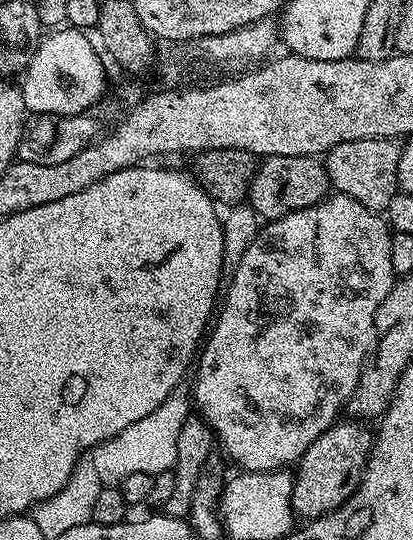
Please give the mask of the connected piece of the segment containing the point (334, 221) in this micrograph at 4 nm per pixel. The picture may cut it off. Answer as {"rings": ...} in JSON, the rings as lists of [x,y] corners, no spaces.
{"rings":[[[330,195],[325,201],[316,203],[304,211],[292,211],[280,219],[263,224],[258,230],[256,239],[250,241],[250,246],[244,251],[244,259],[240,259],[236,271],[229,274],[220,308],[212,321],[212,328],[197,354],[196,372],[193,374],[194,389],[192,388],[193,408],[209,425],[220,449],[239,465],[237,467],[239,470],[248,473],[268,473],[293,466],[304,455],[304,451],[308,451],[308,447],[316,443],[318,436],[339,420],[338,412],[341,409],[343,412],[347,408],[349,399],[358,386],[360,375],[371,360],[378,344],[380,336],[380,329],[376,324],[378,308],[380,303],[384,303],[388,291],[392,291],[396,280],[391,262],[391,236],[391,226],[379,214],[356,203],[356,199],[351,197]]]}

